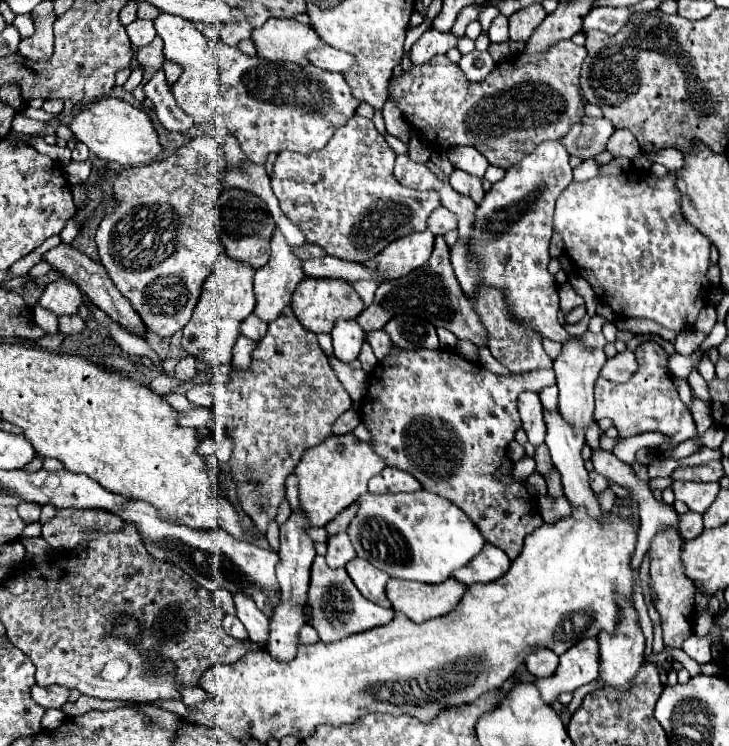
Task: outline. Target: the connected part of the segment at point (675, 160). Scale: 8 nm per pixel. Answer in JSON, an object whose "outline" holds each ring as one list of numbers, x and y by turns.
{"outline":[[668,148,668,150,662,150,662,152,656,152,656,154,648,154,654,162,660,162,662,166,666,166,668,170,682,170,684,168,684,154,676,148]]}

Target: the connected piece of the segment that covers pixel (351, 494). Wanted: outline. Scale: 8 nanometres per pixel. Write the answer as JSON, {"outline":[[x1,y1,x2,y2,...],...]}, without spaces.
{"outline":[[354,434,330,436,322,444,308,448,294,472,300,480,300,504,310,516,312,526,326,526,336,514,354,504,362,494,368,492,368,480,386,468,368,442,358,440]]}

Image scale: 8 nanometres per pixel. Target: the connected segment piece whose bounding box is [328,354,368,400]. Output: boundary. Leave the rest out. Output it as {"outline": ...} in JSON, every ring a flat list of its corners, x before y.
{"outline":[[334,354,328,356,328,362,334,370,334,374,338,376,338,380,342,382,342,386,348,390,352,400,362,400,362,396,366,394,366,384,368,384,368,374,364,370,354,370,348,368,348,364,344,364,342,360,338,360]]}

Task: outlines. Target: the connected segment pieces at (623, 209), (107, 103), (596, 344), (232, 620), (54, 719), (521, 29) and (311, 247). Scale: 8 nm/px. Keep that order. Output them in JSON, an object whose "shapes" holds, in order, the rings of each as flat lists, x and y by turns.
{"shapes":[[[630,172,630,174,618,174,618,176,594,176,586,182,572,182,556,200,556,212,554,212,554,232,560,234,562,242,564,242,564,250,566,256,576,264,580,276,584,280,588,280,588,284,594,288,598,300,602,304,608,304,616,316,620,318,648,318,658,322,660,326,674,330,674,332,684,332,686,328,692,328,698,320,700,310,708,304,708,296,710,296,711,285,706,278,708,266,710,266,710,249,712,242,700,234,682,214,682,194,678,190,676,182,676,172,668,172,664,178,652,178,648,172]],[[102,98,88,104,72,122,70,130,76,140,82,140,98,158,106,162,116,162,122,168,148,166,162,154,162,144,146,112,134,108,132,104,118,98]],[[587,331,582,337,581,341,583,344,590,348,604,348,606,346,606,338,604,334,594,334,594,332]],[[226,614,226,618,224,618,224,630,226,630,226,634,230,634,230,636,234,636,238,640,248,640,246,628,244,628,244,624,236,616]],[[46,710,44,718,42,718,42,728,54,730,54,728,58,728,58,724,62,724,64,718,66,718,66,714,62,710]],[[532,4,528,8,518,10,516,14,512,14,510,20,510,40,514,42,526,42,530,38,530,34,534,32,534,28,546,18,546,12,540,4]],[[304,244,300,248,292,248,294,254,300,258,300,260,310,260,310,258,324,258,326,256,326,250,322,250,322,246,316,246,316,244]]]}

